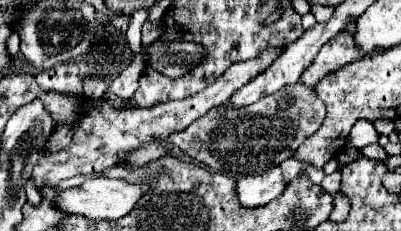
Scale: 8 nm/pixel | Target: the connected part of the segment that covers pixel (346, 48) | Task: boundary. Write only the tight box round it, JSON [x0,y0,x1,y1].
[300,31,362,89]

